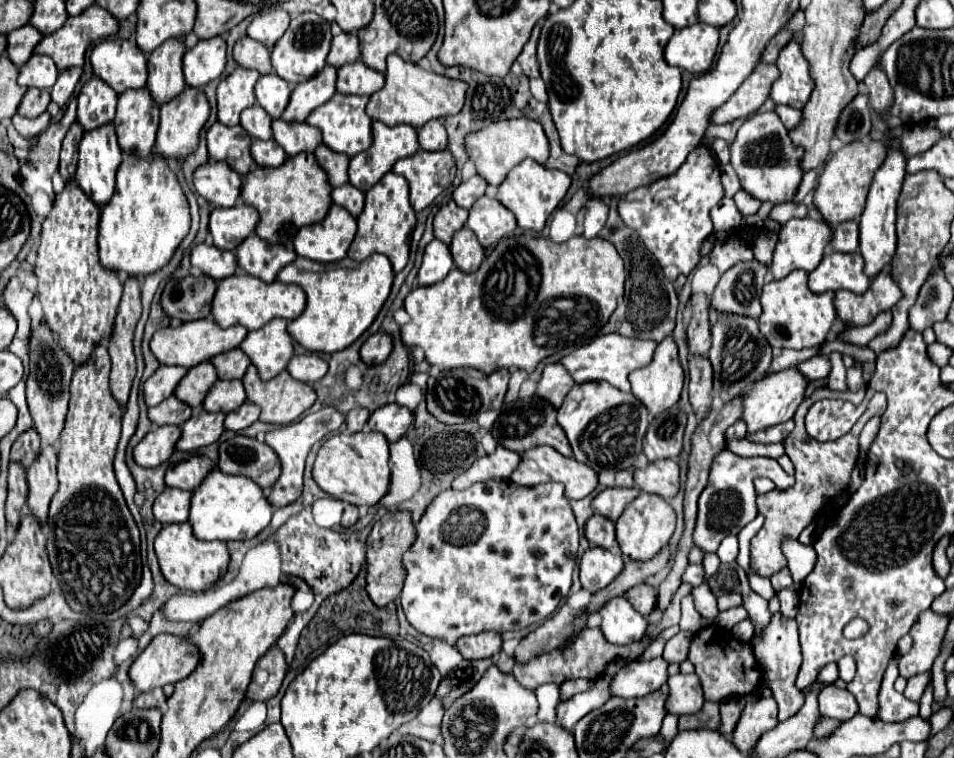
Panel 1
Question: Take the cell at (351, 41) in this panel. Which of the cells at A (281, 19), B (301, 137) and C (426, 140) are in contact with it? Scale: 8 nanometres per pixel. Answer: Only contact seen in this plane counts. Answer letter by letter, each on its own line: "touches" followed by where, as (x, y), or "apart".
A: apart
B: apart
C: apart

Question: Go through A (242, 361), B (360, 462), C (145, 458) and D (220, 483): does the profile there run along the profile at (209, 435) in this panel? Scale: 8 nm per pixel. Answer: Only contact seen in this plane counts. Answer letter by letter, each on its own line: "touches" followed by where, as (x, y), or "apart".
A: apart
B: apart
C: touches (179, 438)
D: apart

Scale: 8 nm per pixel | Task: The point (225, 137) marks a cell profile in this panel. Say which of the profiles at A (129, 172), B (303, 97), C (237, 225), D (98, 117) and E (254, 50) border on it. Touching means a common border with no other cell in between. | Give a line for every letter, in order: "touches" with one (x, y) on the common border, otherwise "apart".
A: apart
B: apart
C: apart
D: apart
E: apart

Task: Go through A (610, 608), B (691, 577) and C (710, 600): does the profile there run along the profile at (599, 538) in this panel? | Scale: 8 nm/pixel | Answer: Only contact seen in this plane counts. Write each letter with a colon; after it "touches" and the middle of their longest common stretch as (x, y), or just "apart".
A: apart
B: apart
C: apart

